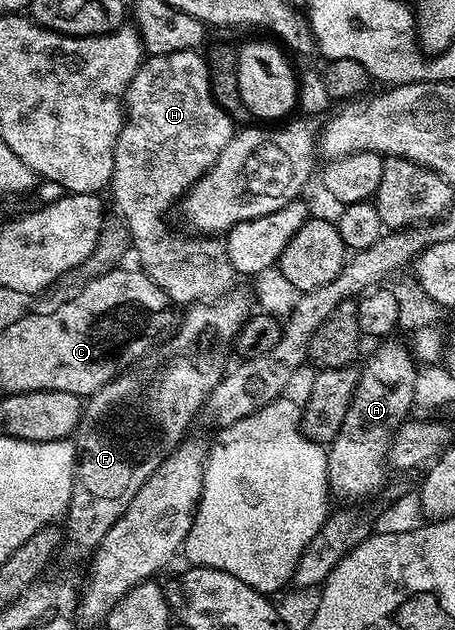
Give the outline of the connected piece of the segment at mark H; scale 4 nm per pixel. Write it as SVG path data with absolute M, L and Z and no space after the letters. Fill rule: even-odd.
M198 50L144 58L139 72L127 87L125 118L115 146L109 196L115 202L114 210L129 227L131 246L134 254L139 254L138 266L170 297L172 304L214 301L224 298L236 286L237 276L222 238L192 237L187 233L174 235L163 220L163 214L170 207L172 210L189 188L215 164L217 157L221 157L221 149L229 145L232 134L233 120L213 97L207 61Z

